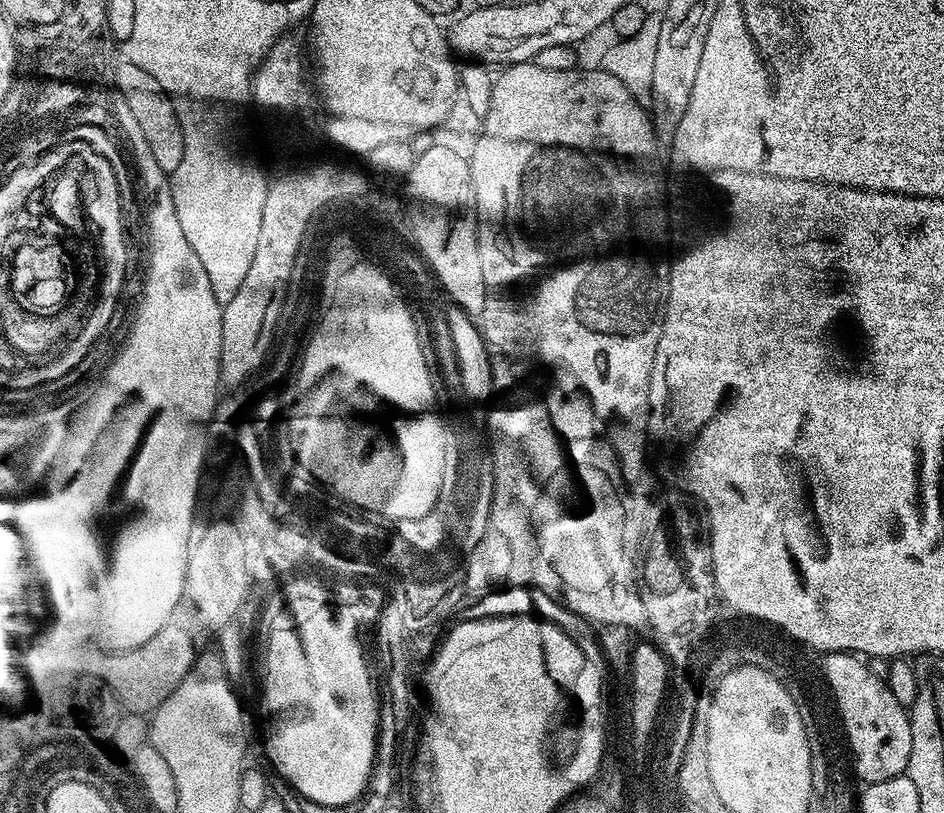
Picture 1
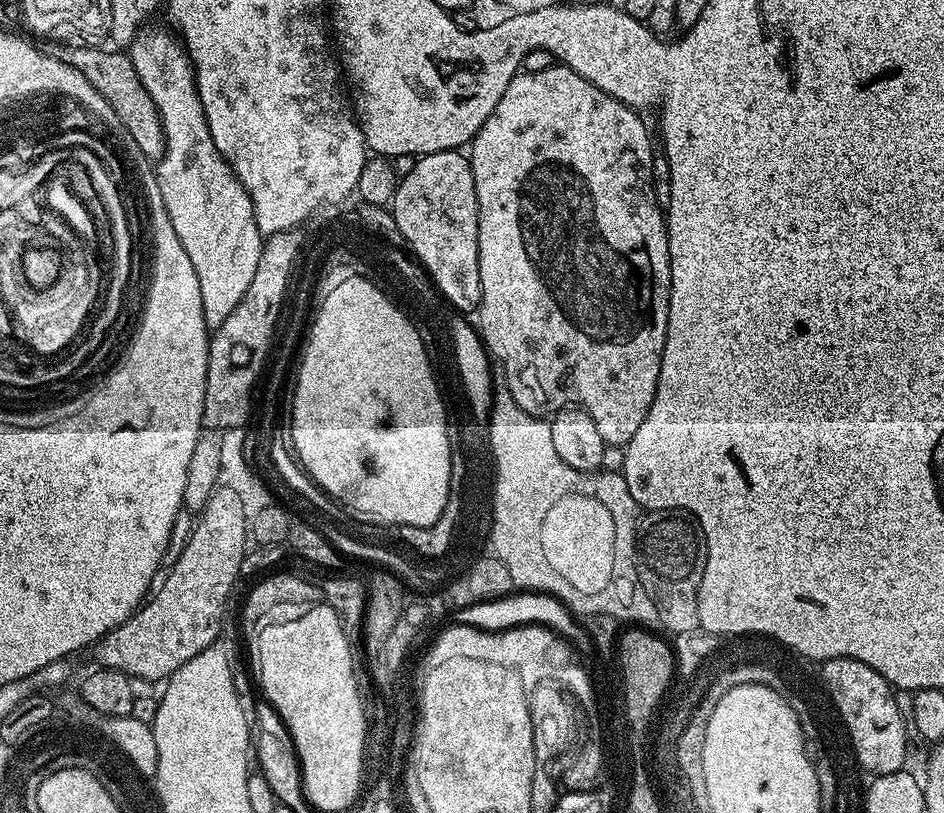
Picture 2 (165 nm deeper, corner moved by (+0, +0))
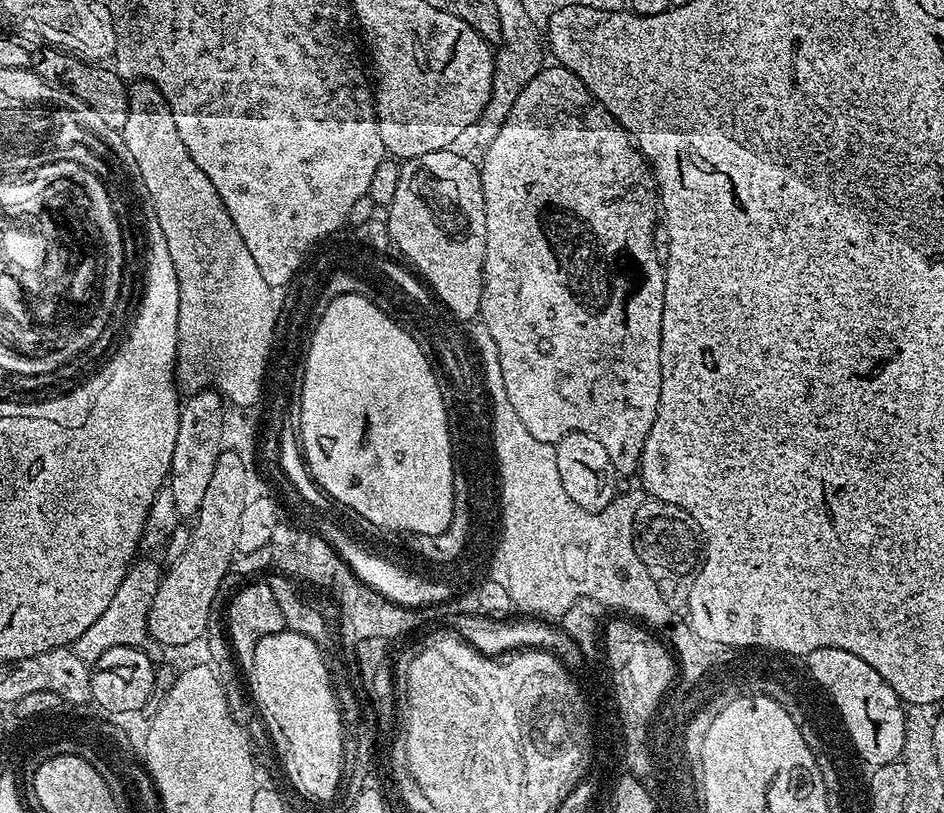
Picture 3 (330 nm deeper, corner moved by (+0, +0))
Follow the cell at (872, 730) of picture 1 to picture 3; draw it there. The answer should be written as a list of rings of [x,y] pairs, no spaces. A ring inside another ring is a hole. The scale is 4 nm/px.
[[[837,648],[814,650],[808,653],[806,663],[807,671],[823,681],[824,689],[831,690],[834,703],[840,704],[840,712],[846,713],[850,735],[856,736],[856,745],[859,752],[864,752],[866,764],[877,768],[897,763],[902,754],[902,737],[905,735],[905,705],[900,696],[890,690],[882,674],[878,674],[874,666],[866,666],[858,654]]]

